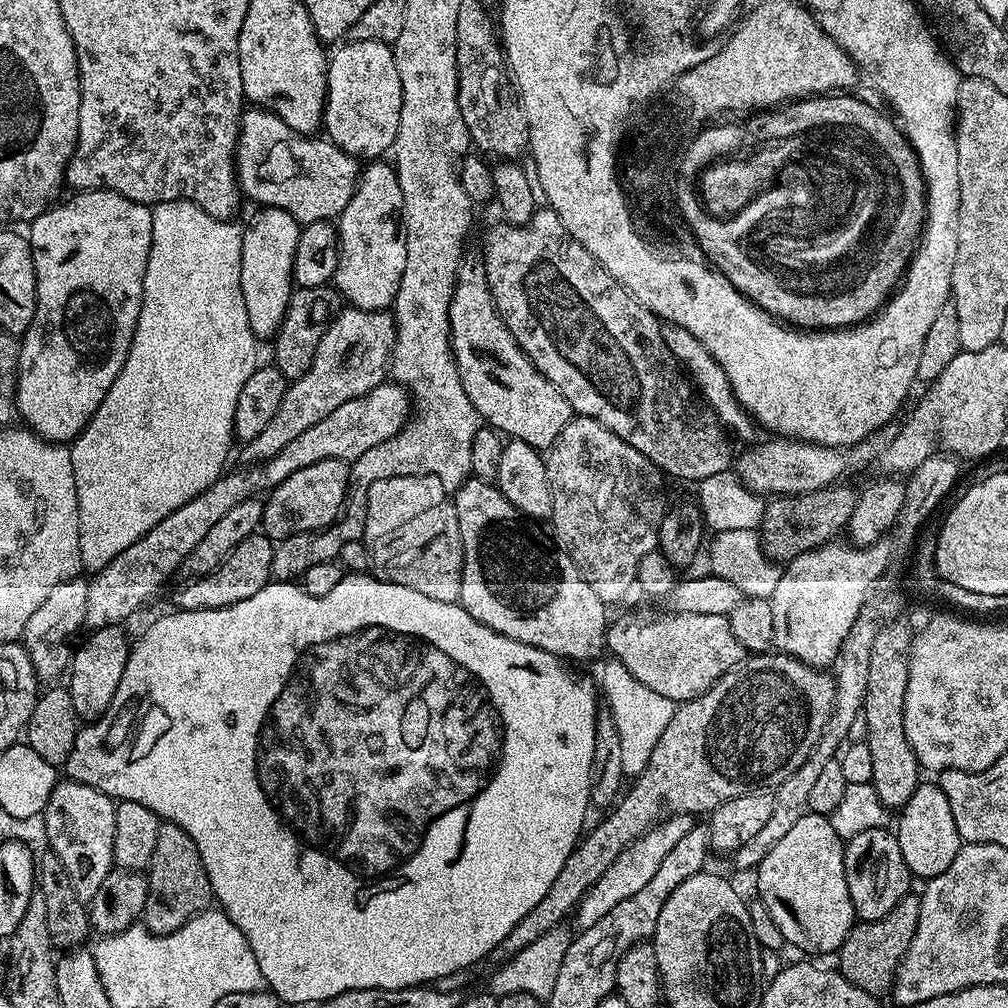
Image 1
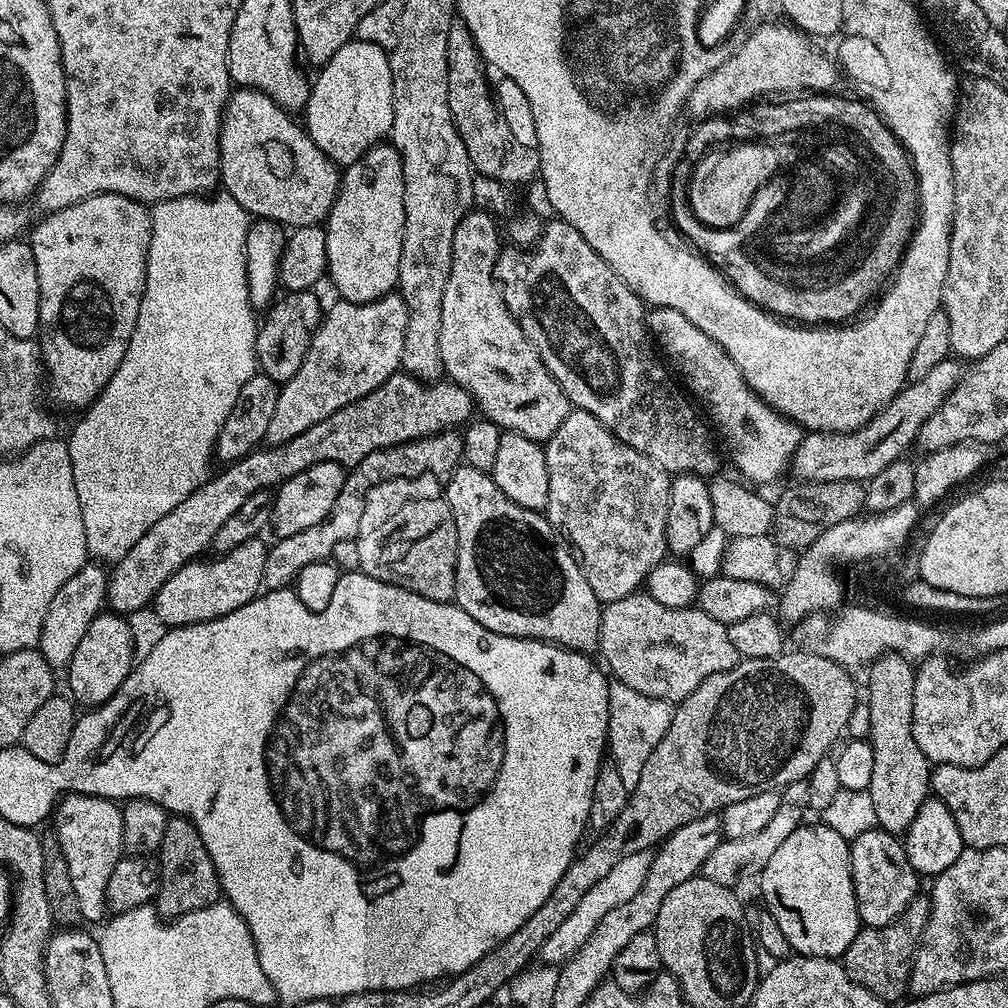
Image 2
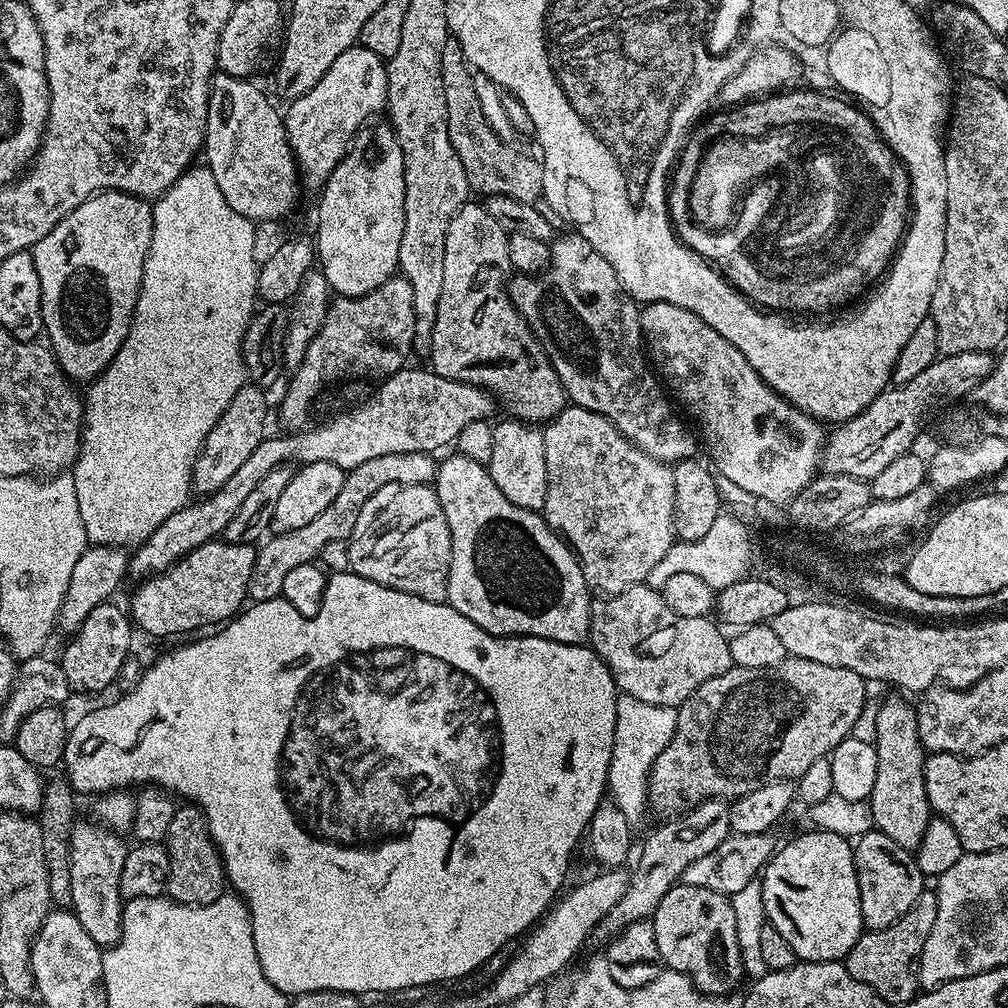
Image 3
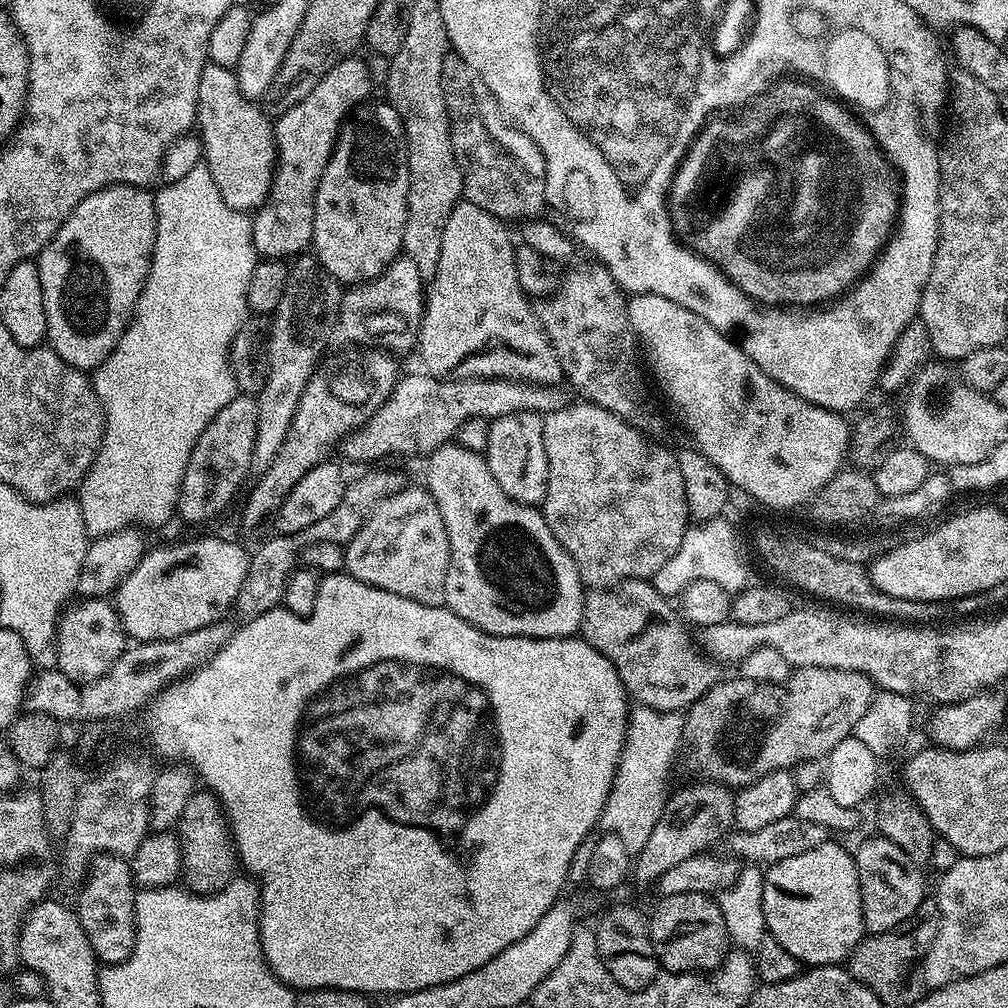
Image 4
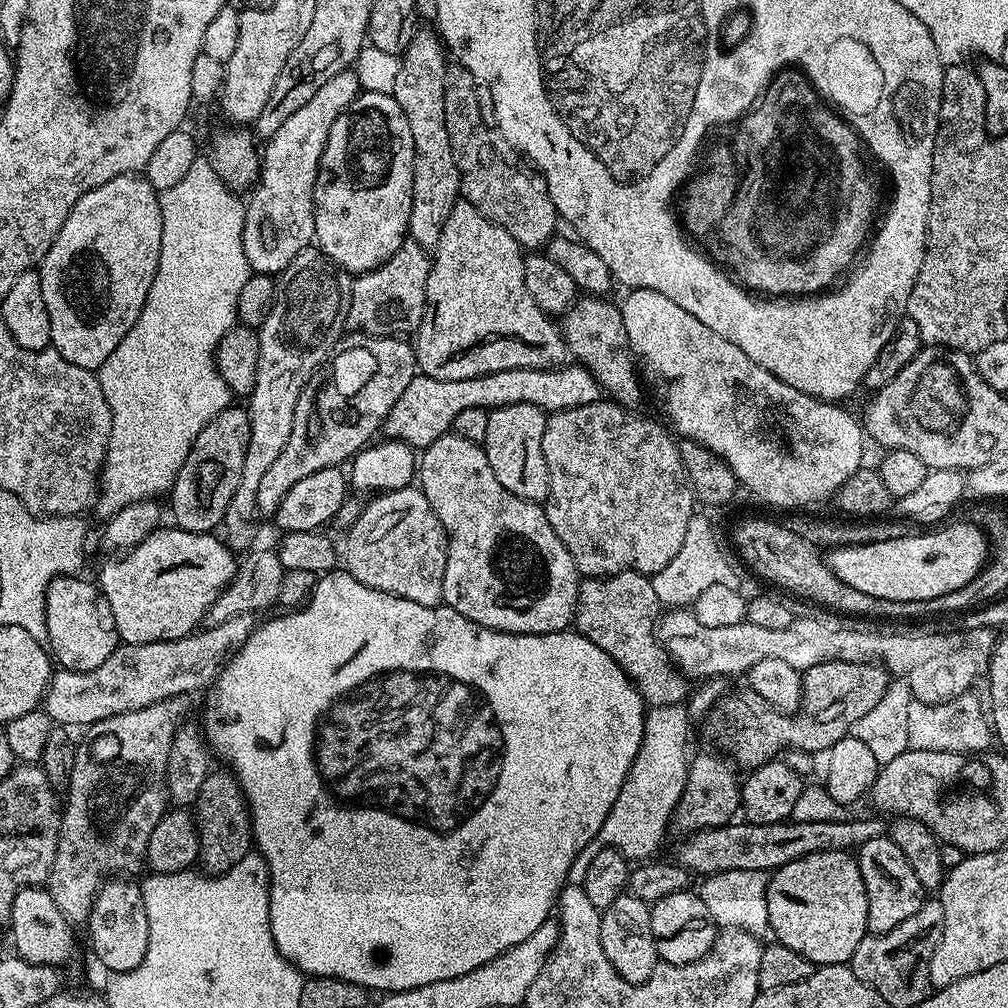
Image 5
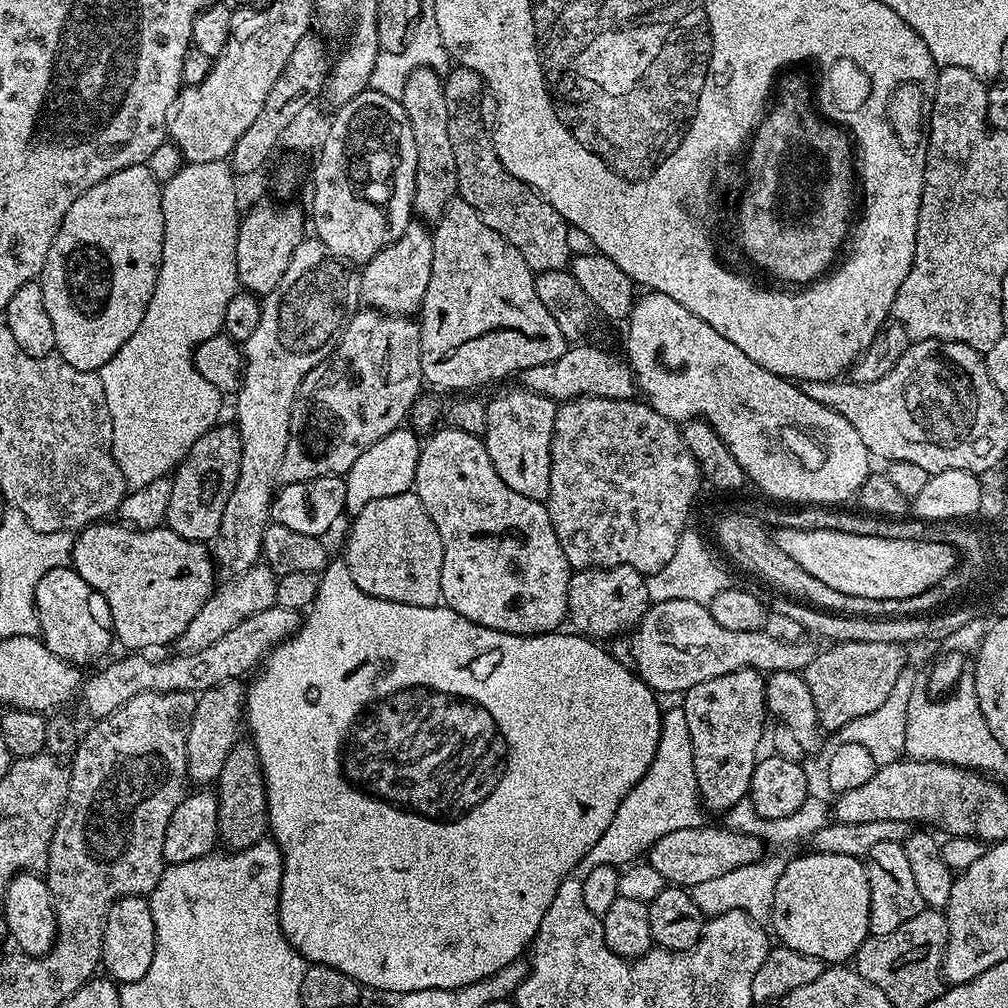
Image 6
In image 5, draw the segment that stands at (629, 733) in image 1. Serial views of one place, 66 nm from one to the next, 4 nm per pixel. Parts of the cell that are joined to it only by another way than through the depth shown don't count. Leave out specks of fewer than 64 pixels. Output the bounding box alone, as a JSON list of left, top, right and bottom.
[594,704,690,862]

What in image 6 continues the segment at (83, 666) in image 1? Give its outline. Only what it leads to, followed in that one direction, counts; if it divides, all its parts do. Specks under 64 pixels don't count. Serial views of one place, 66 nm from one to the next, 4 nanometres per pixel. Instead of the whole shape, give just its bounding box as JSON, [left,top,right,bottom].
[36,566,114,666]

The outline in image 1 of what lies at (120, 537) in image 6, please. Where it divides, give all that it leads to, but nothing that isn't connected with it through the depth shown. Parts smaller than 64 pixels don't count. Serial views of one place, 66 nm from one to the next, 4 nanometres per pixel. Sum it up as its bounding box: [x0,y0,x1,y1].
[175,531,274,612]

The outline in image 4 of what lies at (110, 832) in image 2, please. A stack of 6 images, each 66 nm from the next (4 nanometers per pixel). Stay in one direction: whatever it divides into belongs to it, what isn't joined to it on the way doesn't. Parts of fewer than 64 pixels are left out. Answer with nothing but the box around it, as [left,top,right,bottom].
[74,856,138,966]

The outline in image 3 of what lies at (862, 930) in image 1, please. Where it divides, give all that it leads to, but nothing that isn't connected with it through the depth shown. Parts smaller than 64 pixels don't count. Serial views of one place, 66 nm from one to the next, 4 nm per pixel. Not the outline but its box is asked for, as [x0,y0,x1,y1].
[842,890,938,1006]

